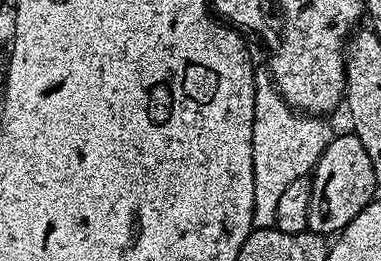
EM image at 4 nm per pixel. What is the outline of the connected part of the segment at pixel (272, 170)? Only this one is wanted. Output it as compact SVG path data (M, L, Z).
M266 67L255 69L253 90L253 225L273 228L281 194L296 178L311 176L325 146L333 138L326 119L289 107Z

